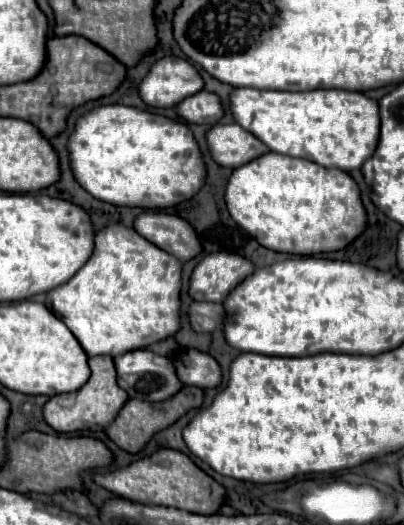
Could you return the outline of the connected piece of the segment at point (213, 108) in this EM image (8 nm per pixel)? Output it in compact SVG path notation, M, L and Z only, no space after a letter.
M202 90L202 92L186 98L184 102L180 102L176 106L176 110L190 124L214 126L224 118L224 108L222 108L220 98L212 92L206 92L206 90Z

